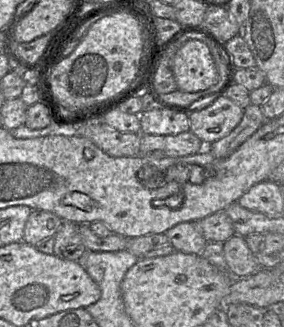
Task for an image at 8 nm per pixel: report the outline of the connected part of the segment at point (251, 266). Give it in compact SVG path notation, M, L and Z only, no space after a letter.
M234 235L223 244L223 252L234 278L244 278L253 275L262 267L248 247L245 237Z

